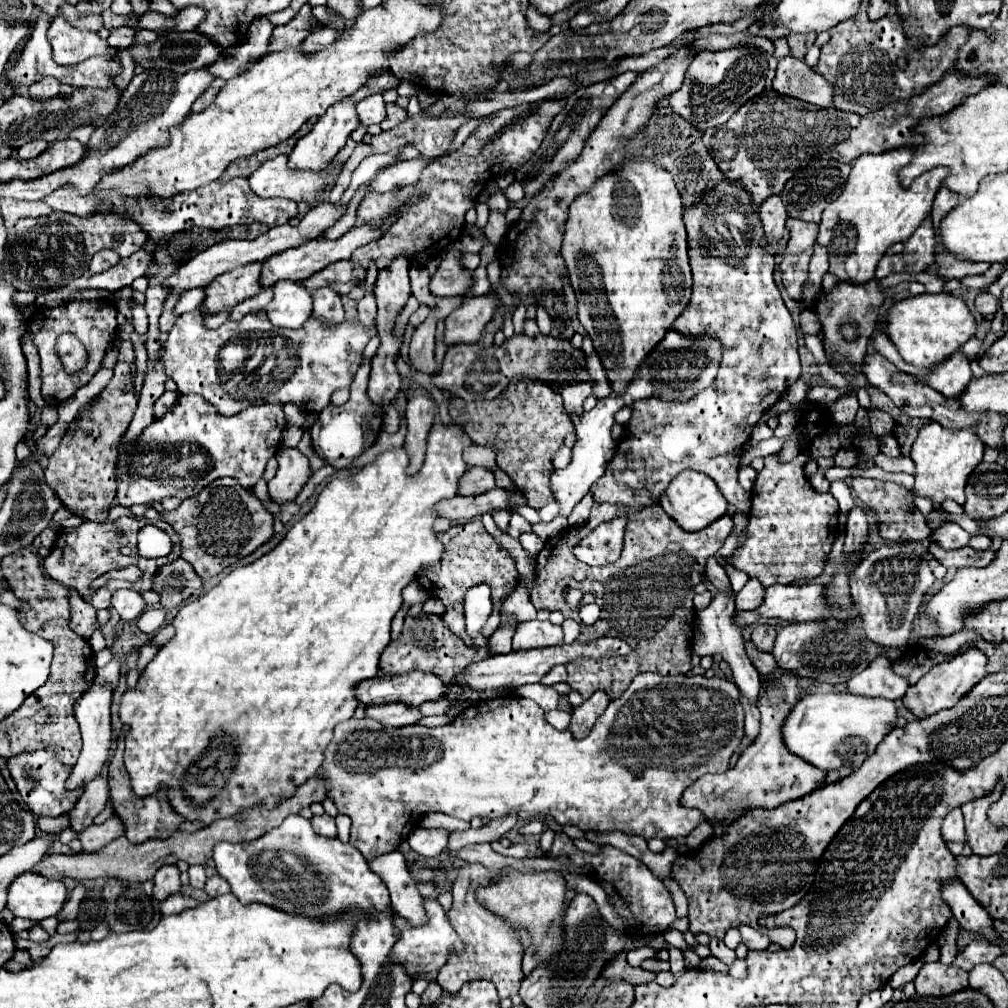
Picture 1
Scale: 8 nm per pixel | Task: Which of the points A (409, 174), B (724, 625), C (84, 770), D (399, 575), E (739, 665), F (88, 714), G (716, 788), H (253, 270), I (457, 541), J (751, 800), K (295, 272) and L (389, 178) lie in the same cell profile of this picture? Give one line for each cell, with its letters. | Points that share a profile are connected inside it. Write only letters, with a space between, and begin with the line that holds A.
A L
B E
C F
D
G J
H
I
K

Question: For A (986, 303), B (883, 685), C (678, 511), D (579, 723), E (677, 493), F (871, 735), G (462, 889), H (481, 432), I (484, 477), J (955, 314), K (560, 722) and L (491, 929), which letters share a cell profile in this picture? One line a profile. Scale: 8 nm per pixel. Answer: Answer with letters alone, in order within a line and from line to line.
A
B
C E
D
F
G L
H
I
J
K

